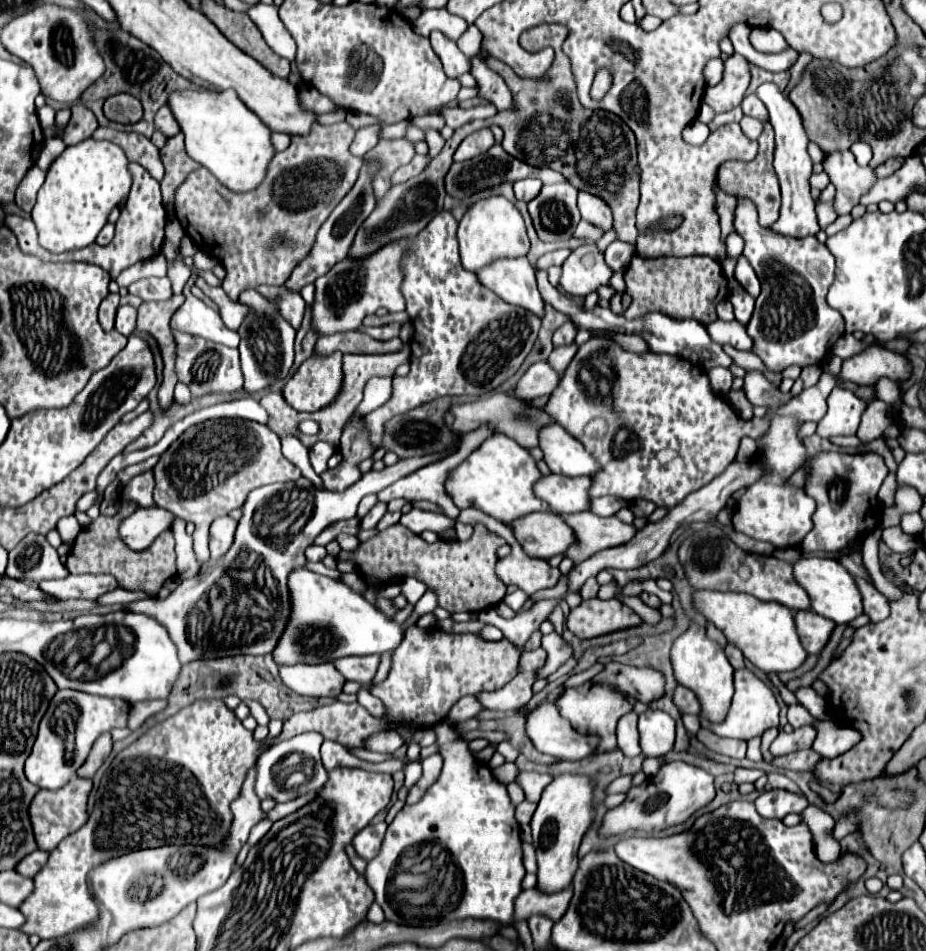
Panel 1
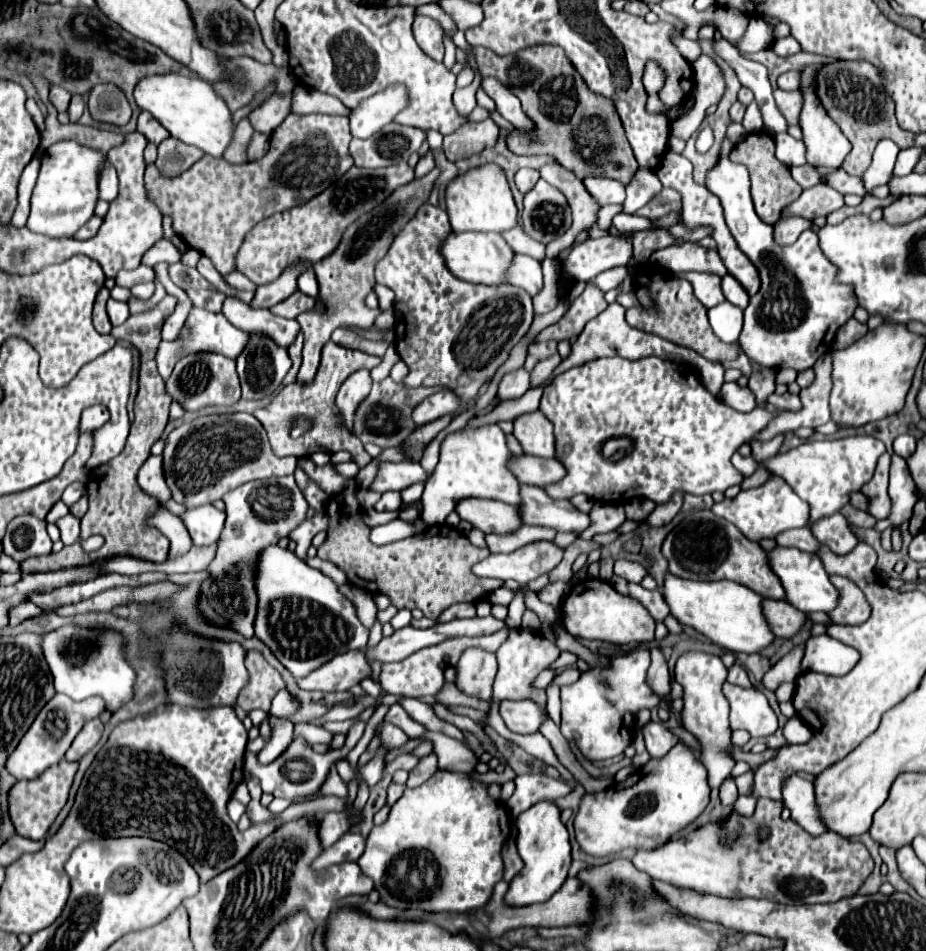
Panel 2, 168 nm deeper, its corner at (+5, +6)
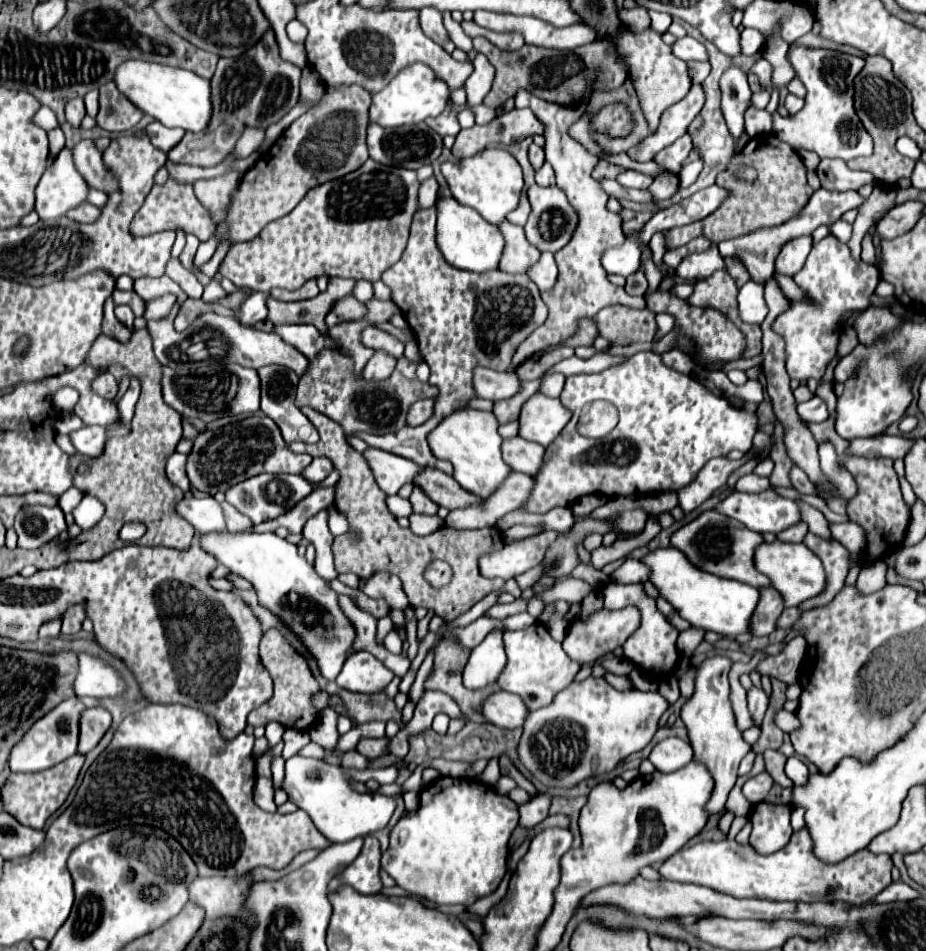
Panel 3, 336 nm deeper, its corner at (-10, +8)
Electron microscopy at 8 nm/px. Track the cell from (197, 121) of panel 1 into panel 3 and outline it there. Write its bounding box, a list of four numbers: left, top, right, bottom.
[113,60,211,132]

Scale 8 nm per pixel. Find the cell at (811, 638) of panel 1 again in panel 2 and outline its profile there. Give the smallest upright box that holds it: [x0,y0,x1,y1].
[764,600,806,638]

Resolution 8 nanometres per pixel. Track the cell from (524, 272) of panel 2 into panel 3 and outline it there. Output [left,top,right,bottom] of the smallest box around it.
[499,220,541,274]

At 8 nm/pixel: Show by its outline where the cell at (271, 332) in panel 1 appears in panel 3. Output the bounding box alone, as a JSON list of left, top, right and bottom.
[259,366,319,444]

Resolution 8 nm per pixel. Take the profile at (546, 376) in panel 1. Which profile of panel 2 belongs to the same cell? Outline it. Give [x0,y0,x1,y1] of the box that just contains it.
[498,368,530,400]

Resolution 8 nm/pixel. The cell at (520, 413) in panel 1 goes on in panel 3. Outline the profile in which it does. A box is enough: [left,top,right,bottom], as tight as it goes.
[407,398,435,426]

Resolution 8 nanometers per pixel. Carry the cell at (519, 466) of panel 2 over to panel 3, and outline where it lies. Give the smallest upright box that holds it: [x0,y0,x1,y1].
[503,436,545,476]

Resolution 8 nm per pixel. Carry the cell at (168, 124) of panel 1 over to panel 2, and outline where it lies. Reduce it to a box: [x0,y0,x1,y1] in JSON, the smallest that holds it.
[138,110,170,144]

